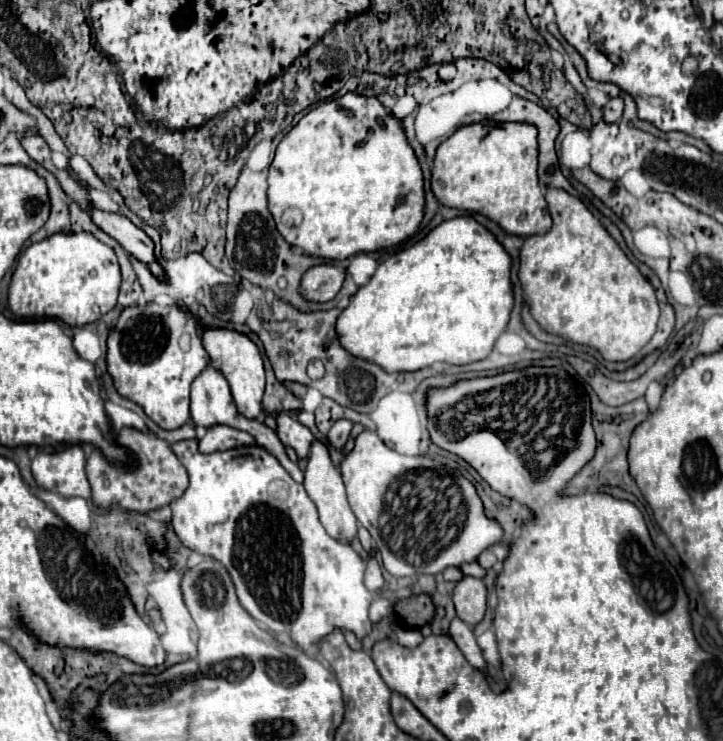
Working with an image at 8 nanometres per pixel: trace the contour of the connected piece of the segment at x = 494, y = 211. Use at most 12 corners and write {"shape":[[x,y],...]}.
{"shape":[[460,126],[434,156],[440,204],[514,236],[552,226],[538,130]]}

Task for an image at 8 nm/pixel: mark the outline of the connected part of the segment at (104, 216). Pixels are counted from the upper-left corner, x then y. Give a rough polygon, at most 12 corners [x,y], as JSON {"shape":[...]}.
{"shape":[[90,204],[94,224],[162,278],[152,240],[126,216]]}

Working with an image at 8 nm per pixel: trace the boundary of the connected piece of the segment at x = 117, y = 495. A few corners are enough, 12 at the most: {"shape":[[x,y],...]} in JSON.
{"shape":[[122,428],[134,466],[86,462],[92,504],[146,514],[184,494],[186,468],[152,432]]}

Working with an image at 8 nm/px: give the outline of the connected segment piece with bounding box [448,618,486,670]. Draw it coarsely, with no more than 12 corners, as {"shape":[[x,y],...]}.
{"shape":[[450,622],[448,634],[472,666],[486,668],[468,624]]}

